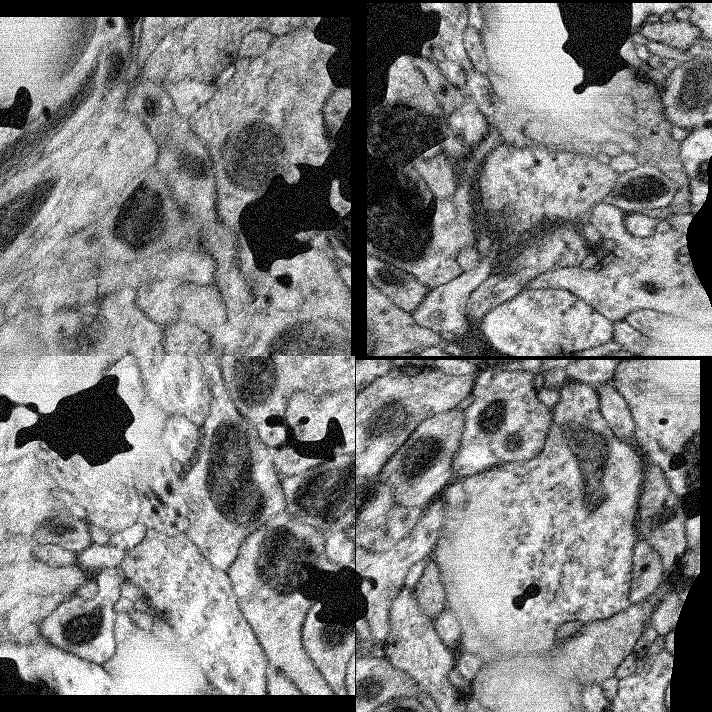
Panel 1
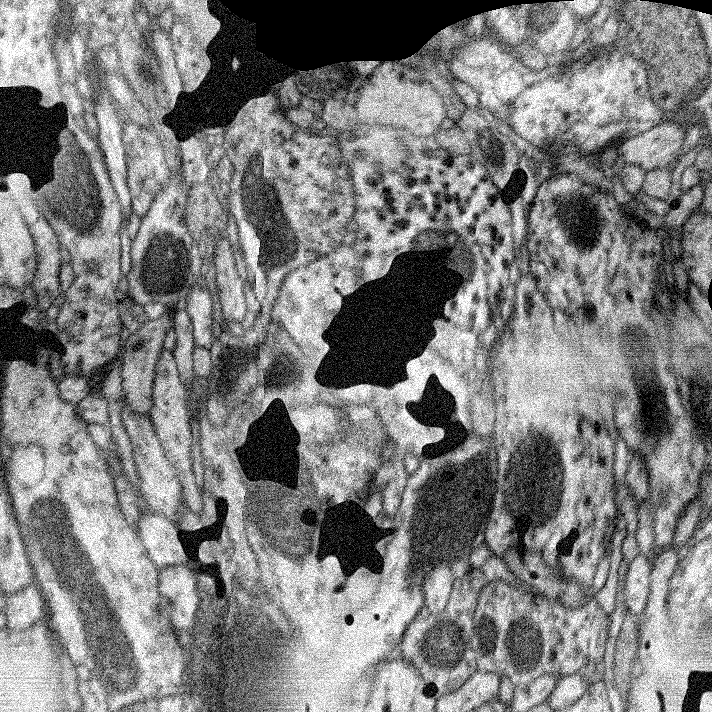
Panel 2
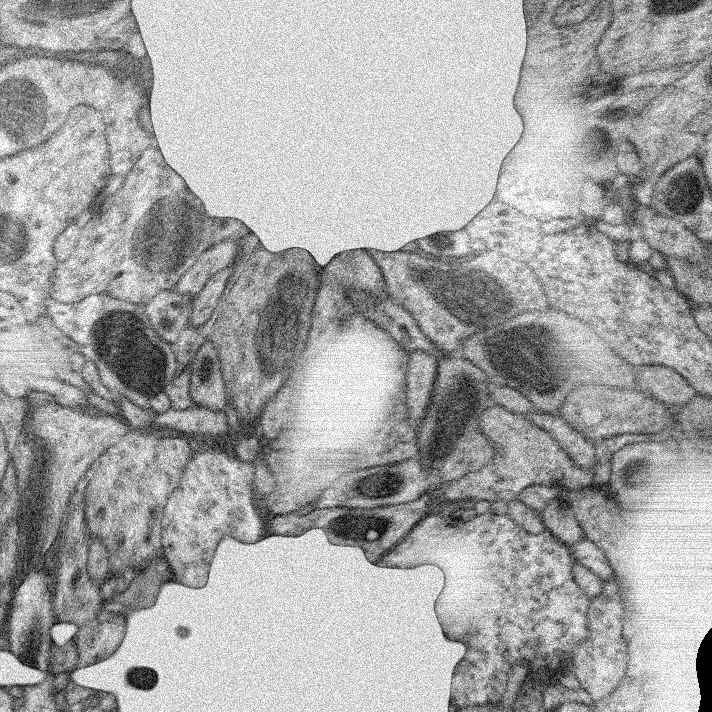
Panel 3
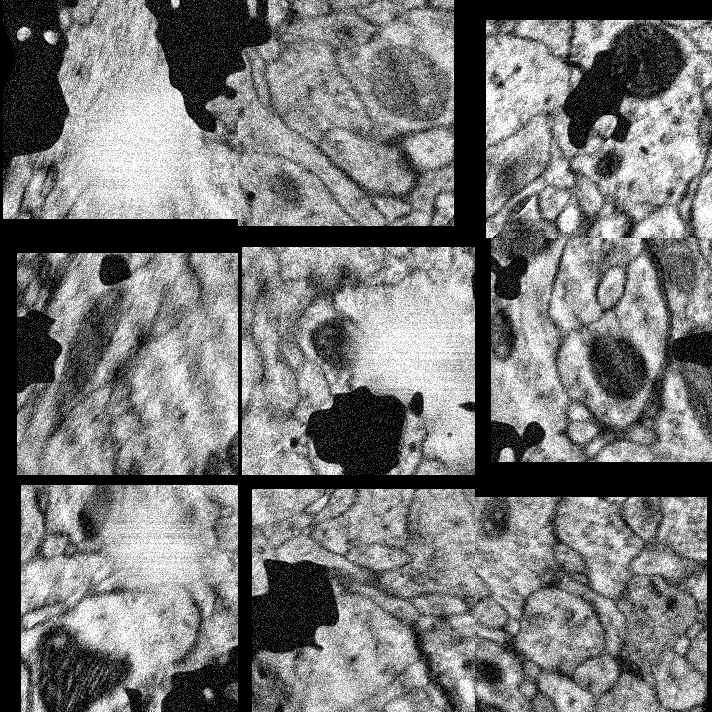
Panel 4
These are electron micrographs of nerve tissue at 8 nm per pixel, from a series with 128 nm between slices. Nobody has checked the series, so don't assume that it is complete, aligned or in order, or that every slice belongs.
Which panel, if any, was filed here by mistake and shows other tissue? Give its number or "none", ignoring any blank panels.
2

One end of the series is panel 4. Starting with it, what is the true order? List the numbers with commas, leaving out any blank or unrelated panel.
4, 3, 1

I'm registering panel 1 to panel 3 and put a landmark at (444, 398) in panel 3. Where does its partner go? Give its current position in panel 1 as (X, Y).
(339, 482)

